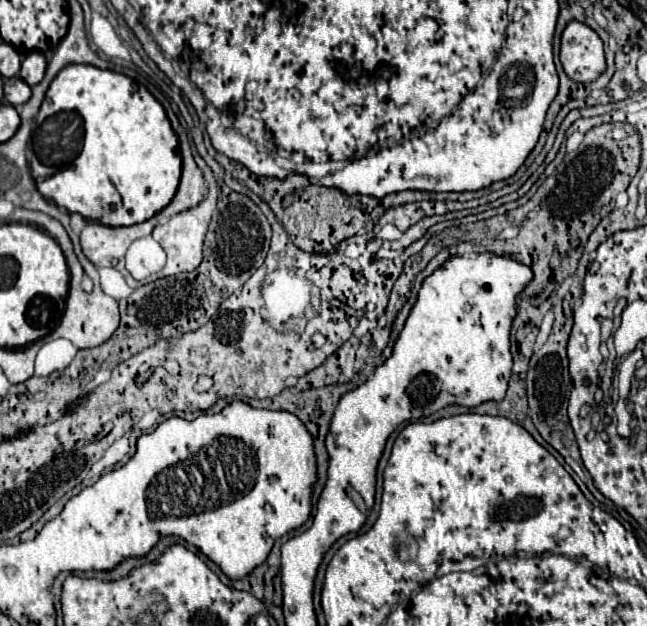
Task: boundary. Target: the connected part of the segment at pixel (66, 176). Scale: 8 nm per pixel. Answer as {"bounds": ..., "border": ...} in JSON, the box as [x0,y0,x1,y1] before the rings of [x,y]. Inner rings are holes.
{"bounds":[28,65,182,227],"border":[[[66,65],[58,75],[56,79],[52,81],[46,97],[44,97],[44,103],[42,103],[42,109],[36,117],[36,127],[34,127],[34,139],[30,141],[30,147],[28,147],[28,161],[30,161],[30,169],[32,169],[32,177],[36,181],[36,187],[38,191],[54,201],[56,205],[68,209],[70,213],[80,213],[84,215],[88,221],[100,221],[104,225],[112,225],[112,227],[120,227],[120,225],[134,225],[134,223],[142,223],[150,217],[154,217],[160,209],[164,209],[176,189],[178,189],[178,183],[180,183],[180,169],[182,169],[182,157],[180,157],[180,147],[178,147],[178,141],[176,141],[176,133],[172,131],[170,127],[170,121],[166,117],[166,111],[164,107],[148,93],[146,87],[138,87],[130,77],[122,75],[122,73],[116,73],[116,71],[104,71],[104,69],[98,69],[94,65]]]}

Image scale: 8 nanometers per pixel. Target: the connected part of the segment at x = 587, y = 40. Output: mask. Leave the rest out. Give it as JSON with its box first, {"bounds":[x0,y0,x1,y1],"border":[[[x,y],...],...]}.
{"bounds":[560,21,606,83],"border":[[[570,21],[562,33],[560,61],[570,79],[578,83],[592,83],[606,69],[604,43],[586,23]]]}

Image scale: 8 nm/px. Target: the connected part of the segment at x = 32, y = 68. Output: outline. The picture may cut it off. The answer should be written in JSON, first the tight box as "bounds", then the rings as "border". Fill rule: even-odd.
{"bounds":[20,51,46,85],"border":[[[32,51],[30,55],[26,55],[26,59],[22,61],[22,69],[20,69],[20,77],[28,83],[28,85],[36,85],[42,81],[46,71],[46,57],[40,51]]]}

